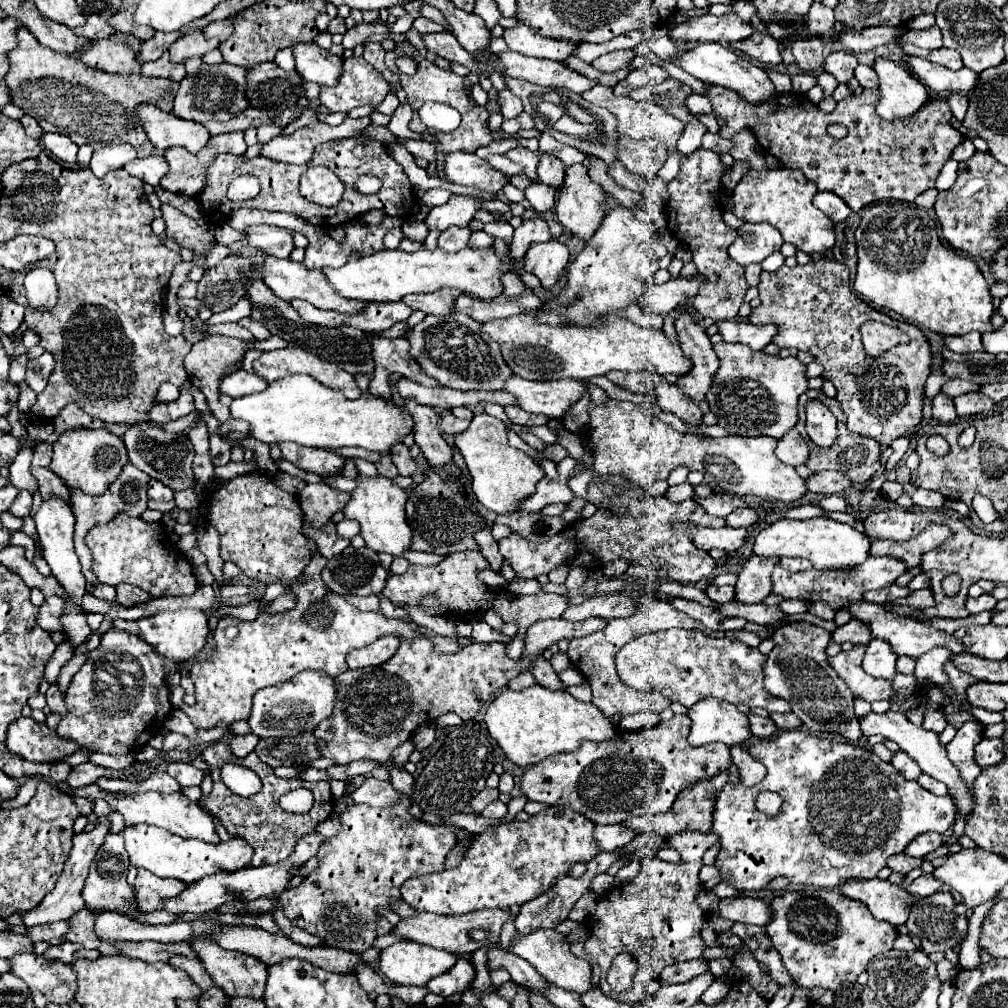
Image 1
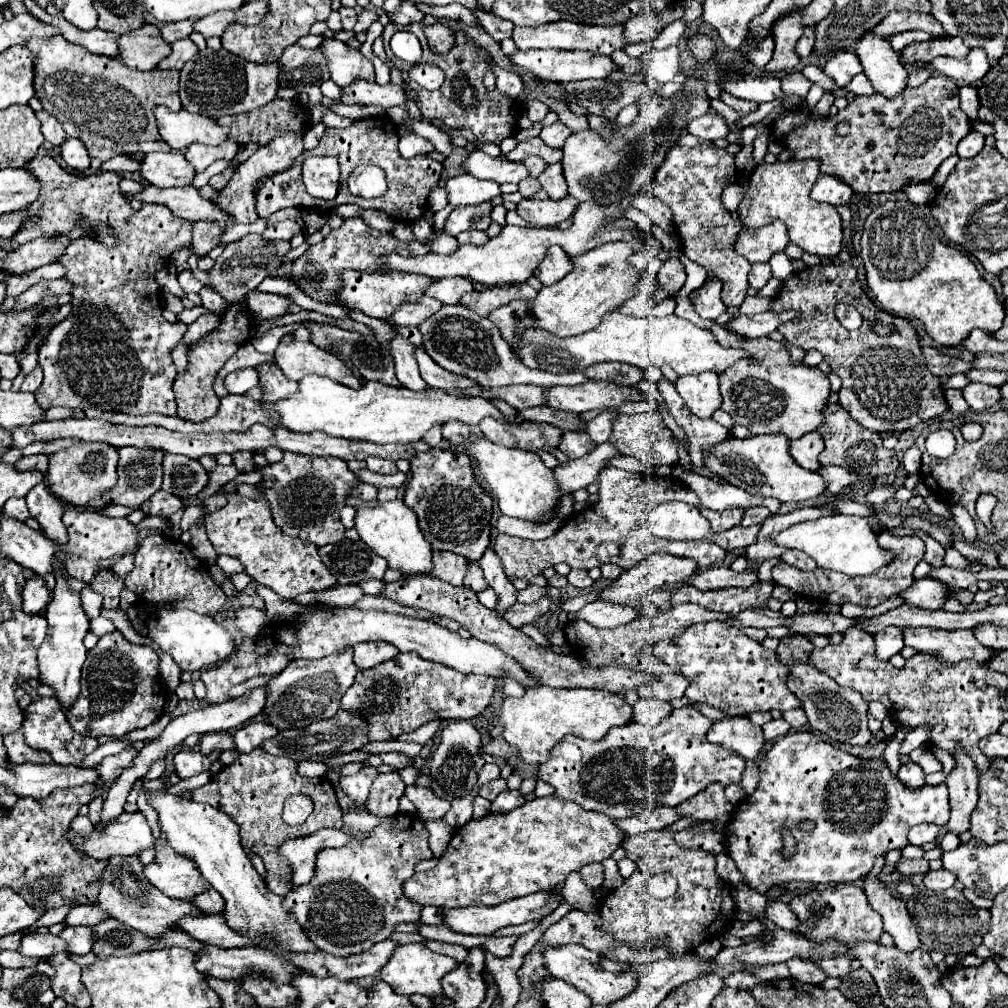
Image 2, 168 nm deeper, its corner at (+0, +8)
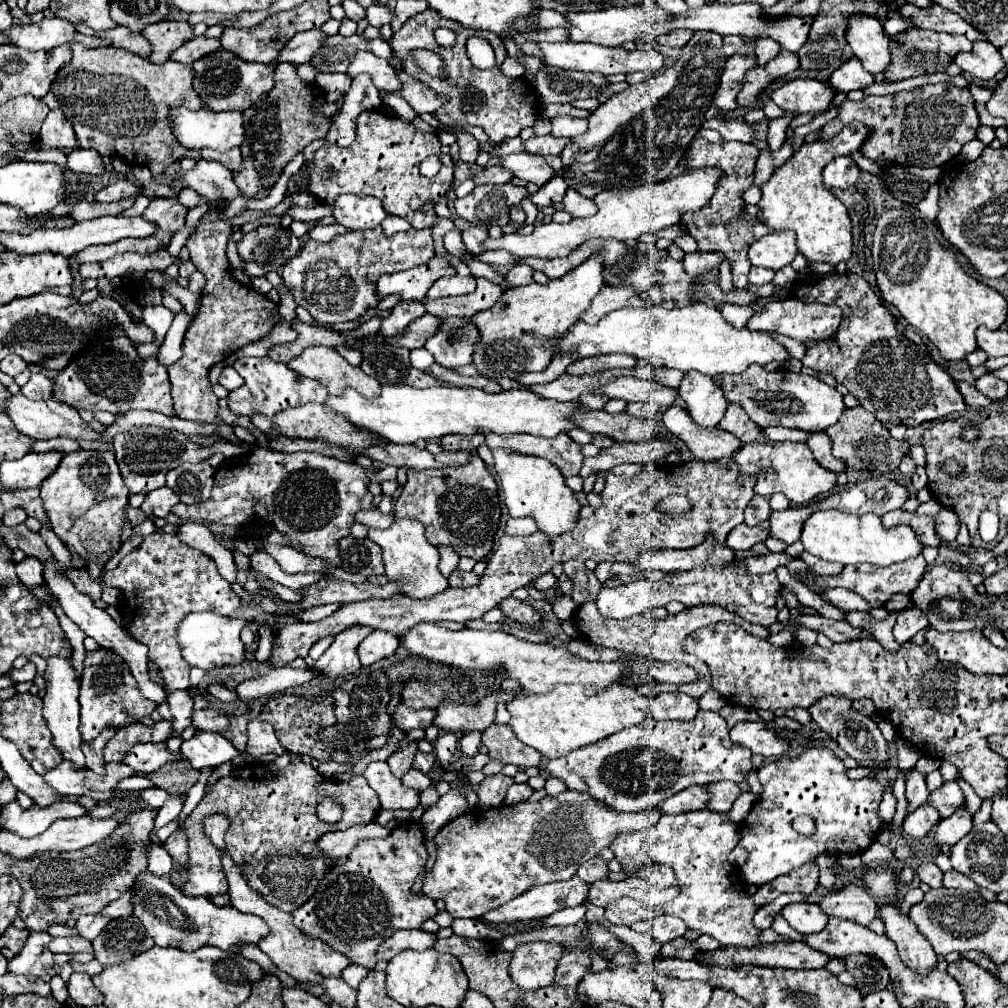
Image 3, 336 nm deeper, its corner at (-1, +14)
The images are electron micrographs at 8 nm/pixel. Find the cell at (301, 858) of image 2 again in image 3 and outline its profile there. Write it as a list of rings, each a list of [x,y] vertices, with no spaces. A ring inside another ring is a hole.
[[[369,822],[363,826],[353,826],[345,832],[327,832],[319,838],[319,848],[329,858],[347,858],[349,852],[357,846],[359,840],[369,838],[383,838],[389,834],[387,826],[381,826],[379,822]]]

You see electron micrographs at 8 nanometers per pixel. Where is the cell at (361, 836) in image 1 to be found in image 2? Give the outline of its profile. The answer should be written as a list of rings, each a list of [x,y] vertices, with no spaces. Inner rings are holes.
[[[398,812],[394,816],[382,816],[380,824],[366,838],[354,838],[342,848],[324,848],[318,852],[314,878],[308,884],[290,890],[282,898],[282,904],[296,916],[296,922],[320,950],[326,950],[334,956],[360,954],[370,948],[370,944],[386,940],[396,924],[416,922],[420,918],[422,906],[402,894],[402,882],[414,874],[414,866],[420,860],[432,858],[428,836],[426,824],[416,814]]]

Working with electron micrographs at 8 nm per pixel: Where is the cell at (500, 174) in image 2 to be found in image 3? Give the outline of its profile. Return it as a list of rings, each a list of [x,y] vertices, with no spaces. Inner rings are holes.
[[[529,152],[509,154],[501,162],[505,168],[509,168],[517,178],[523,178],[527,182],[533,182],[537,186],[543,186],[545,182],[555,176],[555,170],[545,162],[543,156],[535,156]]]

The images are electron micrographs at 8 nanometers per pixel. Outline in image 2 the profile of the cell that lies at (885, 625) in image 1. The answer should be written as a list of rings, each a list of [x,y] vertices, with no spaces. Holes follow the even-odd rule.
[[[902,628],[904,644],[918,652],[934,654],[946,664],[960,660],[988,662],[992,650],[982,646],[972,630],[938,630],[938,628]]]

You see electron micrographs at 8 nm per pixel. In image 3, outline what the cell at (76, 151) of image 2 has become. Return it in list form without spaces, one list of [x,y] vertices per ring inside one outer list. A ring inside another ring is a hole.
[[[73,150],[69,154],[69,162],[67,168],[73,170],[75,174],[85,174],[85,176],[101,176],[105,174],[105,166],[99,154],[95,154],[95,150]]]

